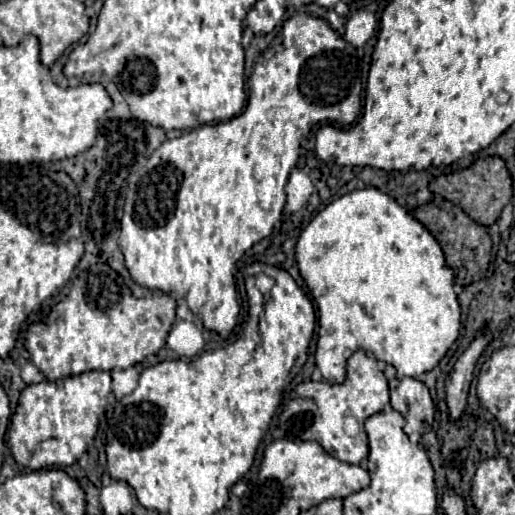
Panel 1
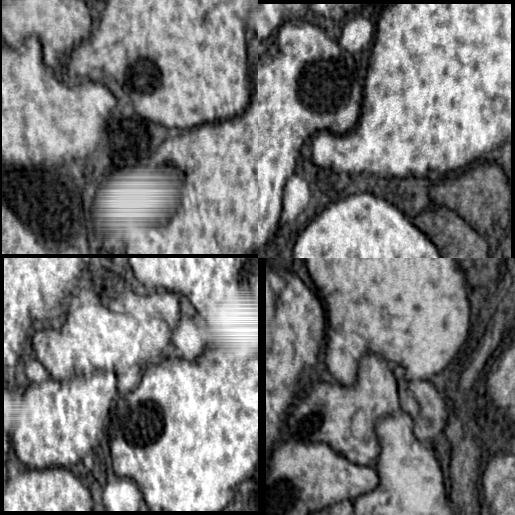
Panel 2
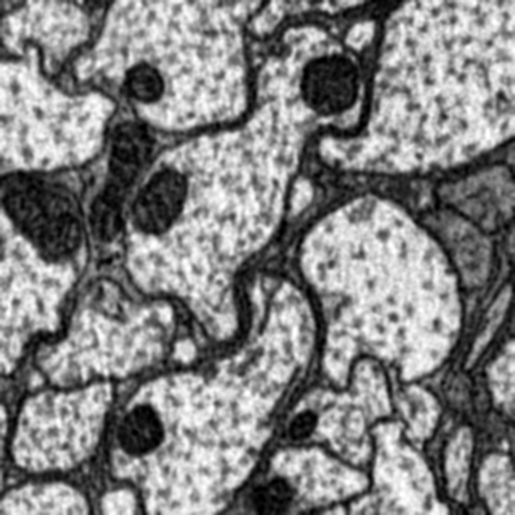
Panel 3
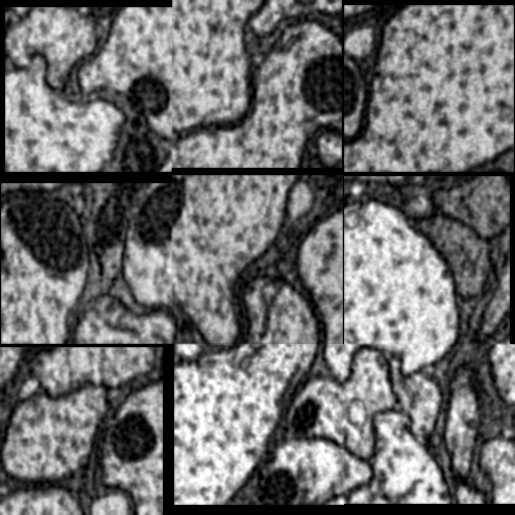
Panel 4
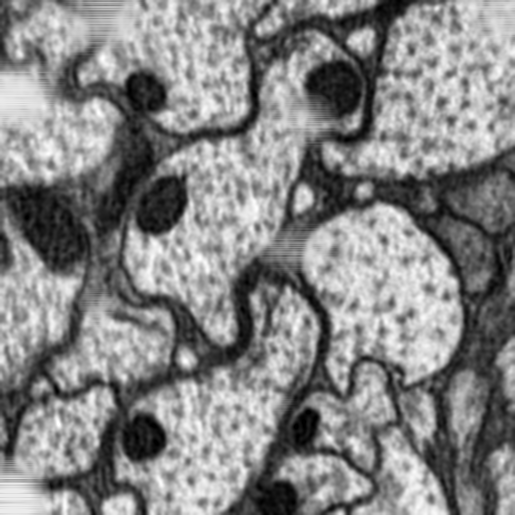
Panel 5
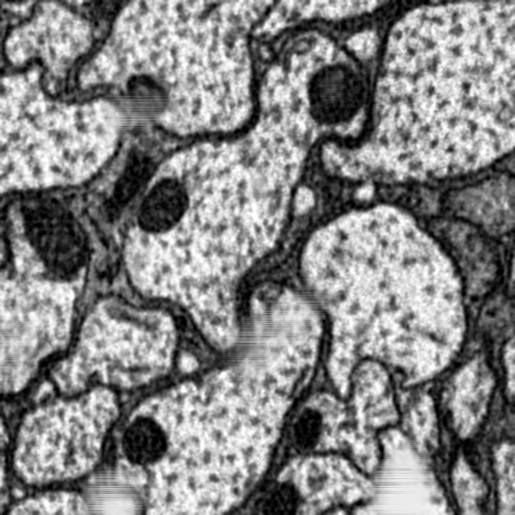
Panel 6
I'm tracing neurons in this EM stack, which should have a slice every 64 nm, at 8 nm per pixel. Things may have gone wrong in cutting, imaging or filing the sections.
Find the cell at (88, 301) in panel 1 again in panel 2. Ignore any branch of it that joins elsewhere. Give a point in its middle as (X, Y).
(108, 328)

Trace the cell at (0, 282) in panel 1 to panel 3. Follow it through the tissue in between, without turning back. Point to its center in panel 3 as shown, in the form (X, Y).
(42, 250)

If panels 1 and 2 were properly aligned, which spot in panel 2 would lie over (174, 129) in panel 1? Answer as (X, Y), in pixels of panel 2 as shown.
(175, 125)

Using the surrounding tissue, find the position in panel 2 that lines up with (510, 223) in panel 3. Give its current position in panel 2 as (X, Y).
(506, 227)

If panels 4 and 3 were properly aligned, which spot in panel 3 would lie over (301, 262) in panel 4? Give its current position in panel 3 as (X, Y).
(302, 259)

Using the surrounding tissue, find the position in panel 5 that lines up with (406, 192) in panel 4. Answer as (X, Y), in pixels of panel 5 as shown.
(411, 188)

